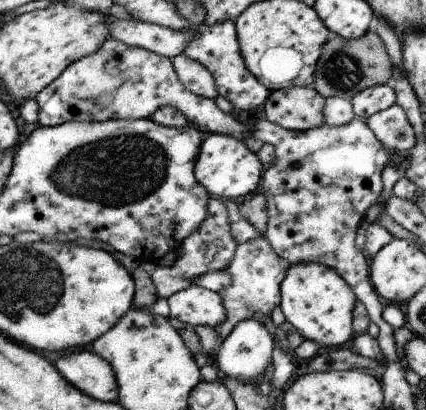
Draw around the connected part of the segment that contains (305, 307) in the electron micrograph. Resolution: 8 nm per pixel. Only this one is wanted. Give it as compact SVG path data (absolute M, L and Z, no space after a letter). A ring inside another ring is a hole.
M322 263L291 265L281 284L281 303L285 320L305 338L316 341L322 350L344 346L354 338L355 291L336 269Z

